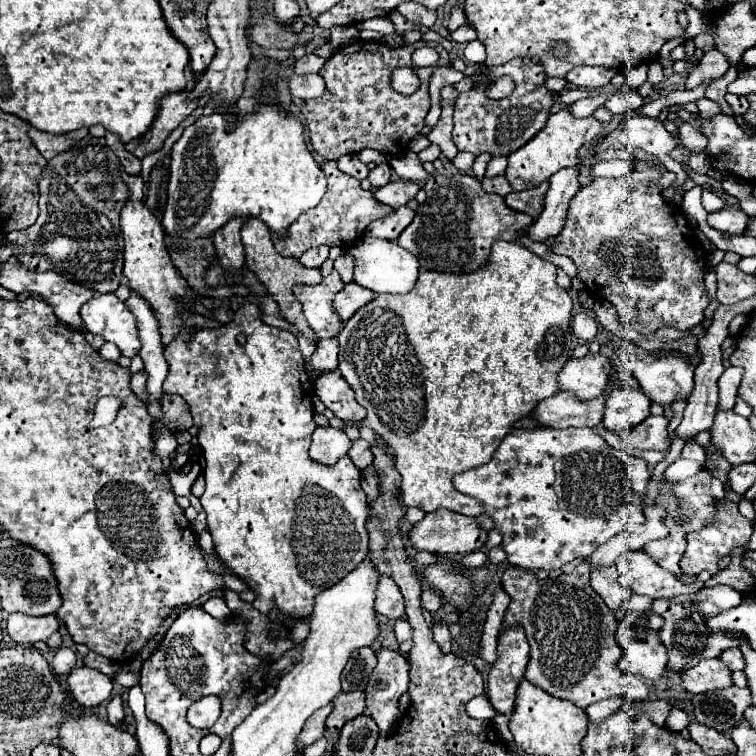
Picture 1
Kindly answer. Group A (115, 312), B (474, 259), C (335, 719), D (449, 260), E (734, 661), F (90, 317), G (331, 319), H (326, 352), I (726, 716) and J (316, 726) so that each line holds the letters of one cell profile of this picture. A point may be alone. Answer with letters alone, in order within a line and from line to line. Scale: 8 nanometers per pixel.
A F
B D
C
E
G
H
I
J

